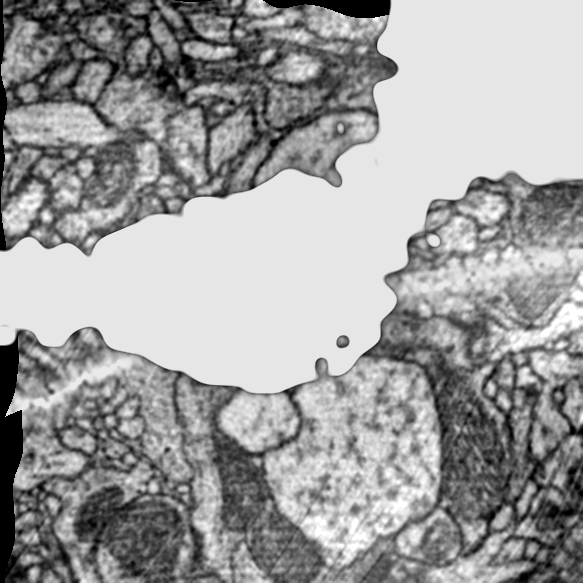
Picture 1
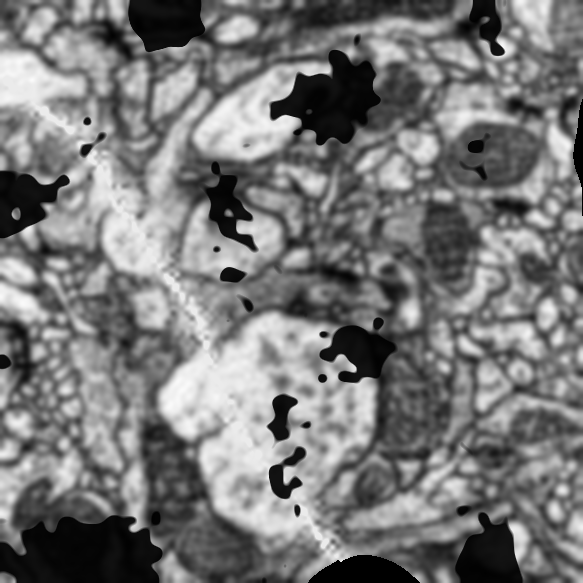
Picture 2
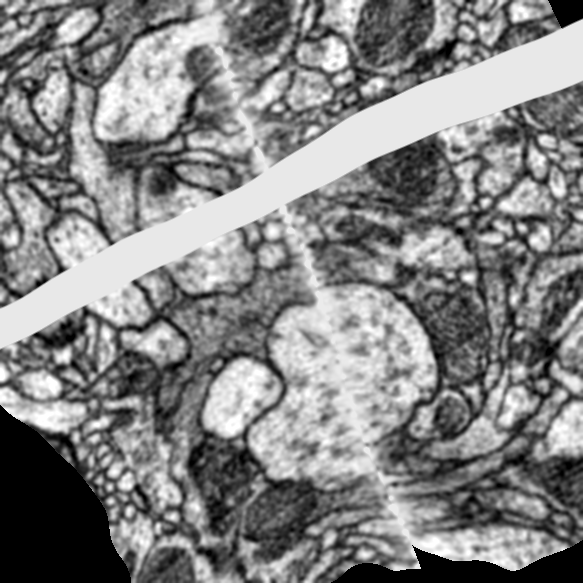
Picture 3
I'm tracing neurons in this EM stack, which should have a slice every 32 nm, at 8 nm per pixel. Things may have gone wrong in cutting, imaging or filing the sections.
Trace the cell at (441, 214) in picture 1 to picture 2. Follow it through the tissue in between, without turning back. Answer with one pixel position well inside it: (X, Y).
(371, 160)

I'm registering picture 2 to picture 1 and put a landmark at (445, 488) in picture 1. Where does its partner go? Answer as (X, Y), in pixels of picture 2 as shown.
(379, 436)

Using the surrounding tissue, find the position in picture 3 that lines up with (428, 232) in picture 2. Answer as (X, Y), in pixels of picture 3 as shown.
(379, 173)

